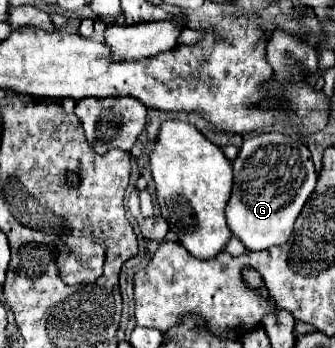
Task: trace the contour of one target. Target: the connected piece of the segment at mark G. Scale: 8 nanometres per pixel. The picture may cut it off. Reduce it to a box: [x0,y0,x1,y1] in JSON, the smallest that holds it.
[227,133,317,251]

